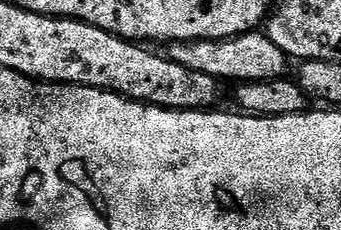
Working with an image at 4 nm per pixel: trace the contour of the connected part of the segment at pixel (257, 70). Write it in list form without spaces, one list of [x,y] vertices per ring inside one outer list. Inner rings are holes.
[[[266,32],[238,34],[235,38],[219,40],[197,40],[196,42],[173,42],[166,47],[165,57],[181,64],[181,68],[193,68],[193,72],[205,72],[224,83],[268,82],[284,77],[288,73],[287,54]]]

